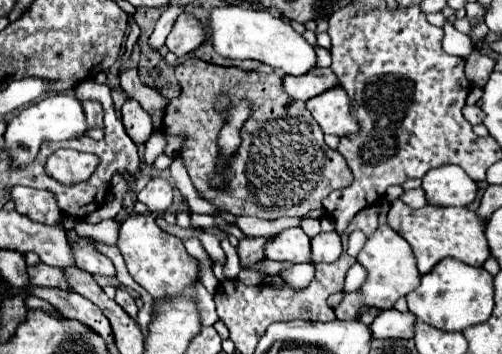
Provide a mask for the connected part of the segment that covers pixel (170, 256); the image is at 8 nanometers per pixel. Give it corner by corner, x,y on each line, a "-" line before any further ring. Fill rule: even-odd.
152,215
128,217
120,227
116,247
120,249
132,279
138,285
142,285
154,299
178,295
196,279
198,261
186,253
182,241
178,237
162,231
156,225
156,219

